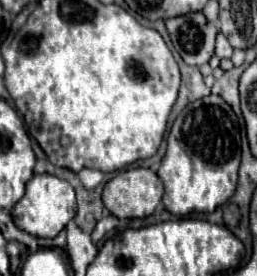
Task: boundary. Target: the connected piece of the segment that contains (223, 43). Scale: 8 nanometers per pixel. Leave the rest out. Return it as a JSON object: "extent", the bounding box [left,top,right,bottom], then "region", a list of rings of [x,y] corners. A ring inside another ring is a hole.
{"extent":[215,33,233,59],"region":[[[219,33],[219,35],[217,35],[215,55],[217,55],[219,59],[223,59],[223,57],[231,57],[231,55],[233,55],[233,47],[229,45],[229,41],[227,41],[227,37],[225,37],[223,33]]]}

